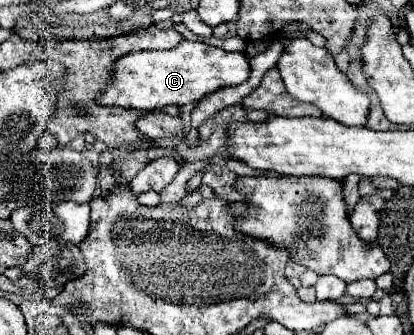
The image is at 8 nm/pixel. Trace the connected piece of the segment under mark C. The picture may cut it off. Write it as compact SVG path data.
M183 40L177 48L171 50L145 50L145 52L133 52L129 56L123 56L115 62L115 76L111 84L97 96L99 104L113 104L113 106L123 106L123 108L139 108L139 110L151 110L151 108L161 108L167 104L193 104L203 100L205 96L229 88L229 86L239 86L249 80L251 66L249 60L243 52L225 52L223 48L215 48L203 42L189 42Z

